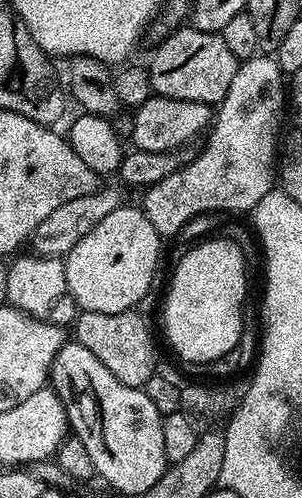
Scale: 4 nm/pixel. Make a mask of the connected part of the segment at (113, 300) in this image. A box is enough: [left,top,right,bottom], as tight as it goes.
[64,205,164,313]

